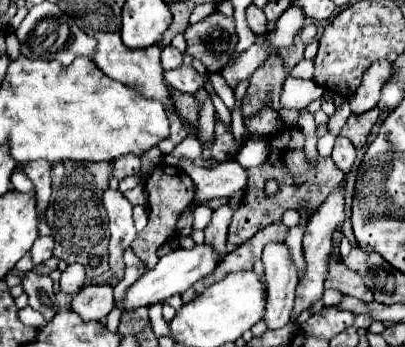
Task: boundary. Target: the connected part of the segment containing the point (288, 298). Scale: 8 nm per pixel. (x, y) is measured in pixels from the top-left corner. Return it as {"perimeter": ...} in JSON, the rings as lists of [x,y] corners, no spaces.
{"perimeter":[[[266,244],[262,262],[266,266],[266,326],[270,330],[284,328],[294,306],[294,292],[298,284],[298,270],[286,244]]]}

